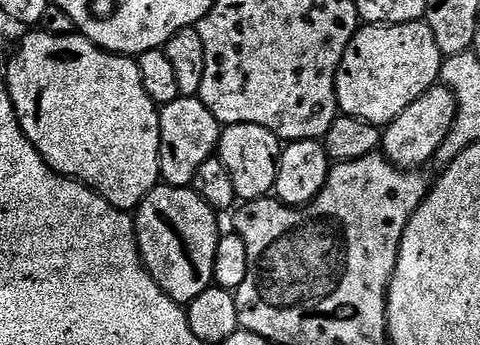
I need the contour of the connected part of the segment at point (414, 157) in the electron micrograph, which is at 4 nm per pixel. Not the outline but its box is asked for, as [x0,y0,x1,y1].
[382,83,459,170]

